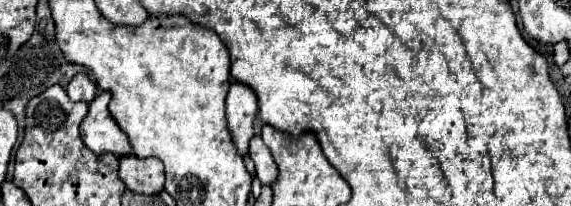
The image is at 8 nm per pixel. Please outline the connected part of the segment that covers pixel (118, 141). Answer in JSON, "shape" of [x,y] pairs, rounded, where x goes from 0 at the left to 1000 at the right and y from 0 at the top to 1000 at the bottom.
{"shape":[[[177,437],[166,485],[156,505],[156,544],[149,583],[142,592],[142,670],[156,728],[166,748],[194,738],[201,757],[229,748],[226,680],[201,602],[198,563],[187,534],[187,505],[194,485],[194,447]]]}

